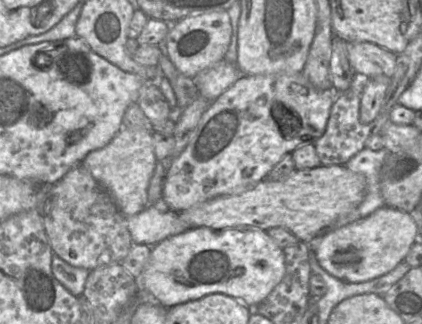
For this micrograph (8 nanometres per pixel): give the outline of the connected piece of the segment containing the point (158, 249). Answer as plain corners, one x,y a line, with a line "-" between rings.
196,227
168,237
151,247
149,261
139,279
139,284
147,295
164,308
197,300
213,293
231,296
247,307
256,307
281,282
284,275
284,250
274,242
267,231
259,228
213,230

